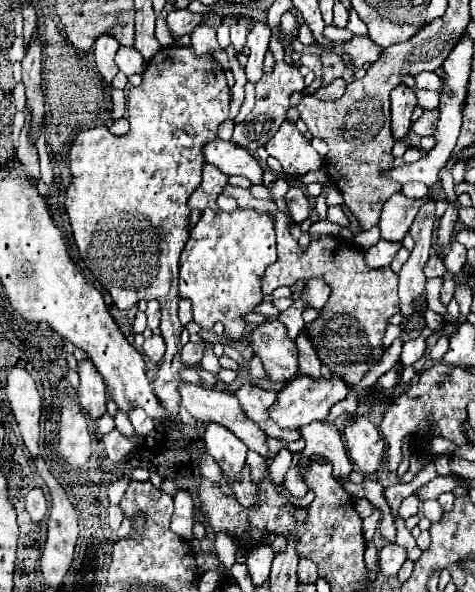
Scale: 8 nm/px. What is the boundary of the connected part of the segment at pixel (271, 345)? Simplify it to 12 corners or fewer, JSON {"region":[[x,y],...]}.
{"region":[[265,321],[249,345],[273,381],[297,377],[297,347],[283,323]]}

